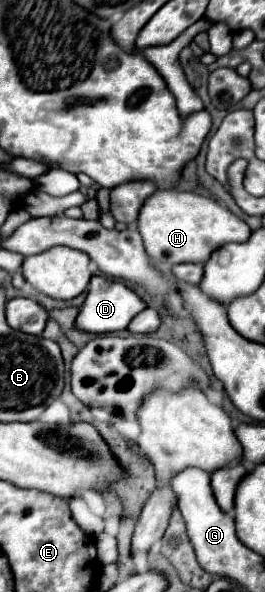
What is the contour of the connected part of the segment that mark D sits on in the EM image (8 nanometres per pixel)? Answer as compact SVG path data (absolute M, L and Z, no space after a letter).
M93 275L89 283L89 291L87 291L87 297L85 297L85 303L81 305L79 309L79 315L75 319L75 327L79 331L85 331L85 333L95 333L95 335L101 335L101 333L113 333L113 331L121 331L129 325L129 321L145 309L145 303L129 289L125 287L123 283L119 281L111 281L107 277L101 277L101 275Z

